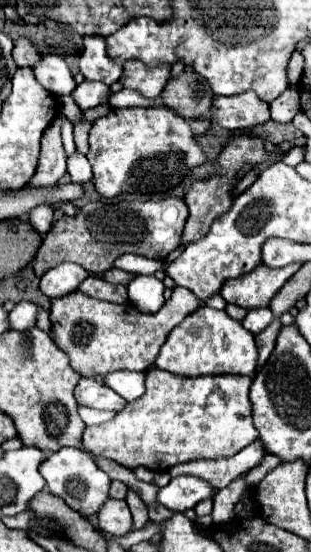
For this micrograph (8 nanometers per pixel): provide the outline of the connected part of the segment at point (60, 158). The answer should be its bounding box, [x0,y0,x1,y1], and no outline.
[29,121,67,187]

